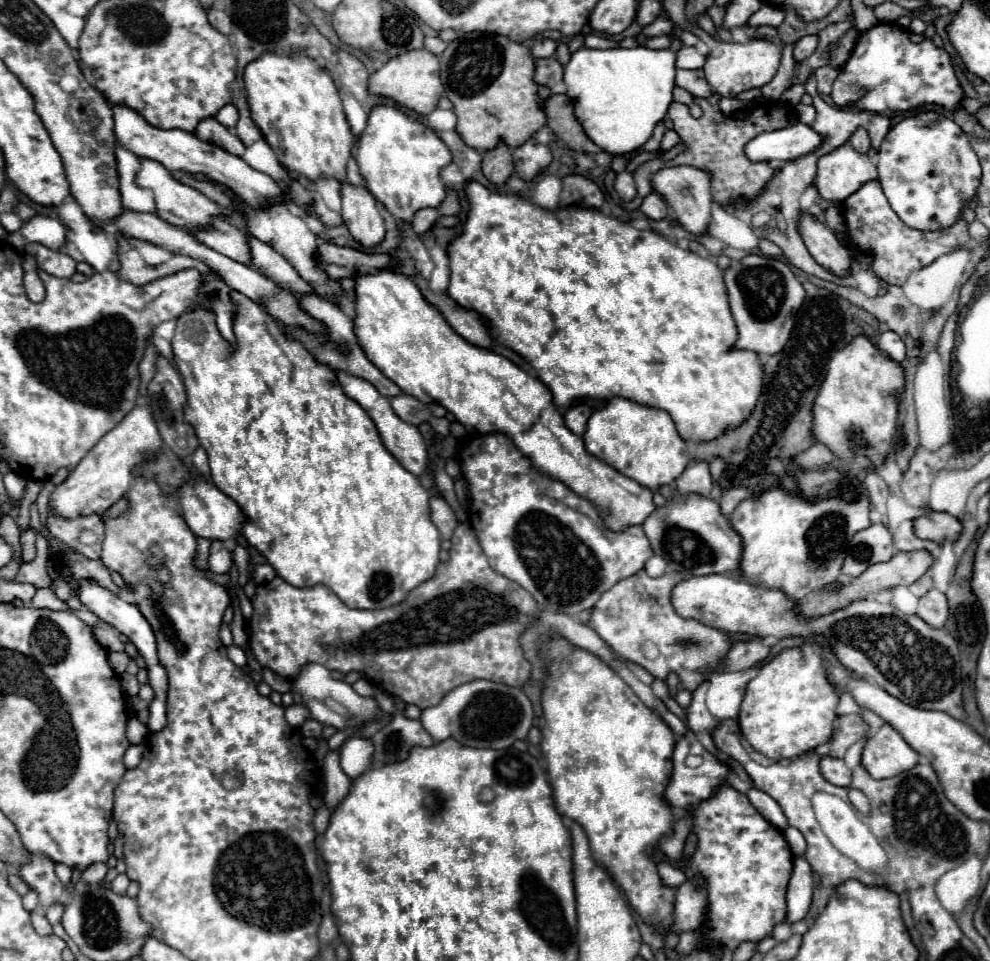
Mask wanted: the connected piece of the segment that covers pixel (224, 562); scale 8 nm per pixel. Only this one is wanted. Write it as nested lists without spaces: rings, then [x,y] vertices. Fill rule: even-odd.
[[[213,541],[211,543],[211,553],[209,553],[209,569],[213,573],[229,573],[233,565],[231,553],[225,549],[223,541]]]

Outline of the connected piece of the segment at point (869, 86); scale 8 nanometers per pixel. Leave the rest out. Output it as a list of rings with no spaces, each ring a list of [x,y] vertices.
[[[881,23],[861,33],[849,61],[839,69],[831,97],[839,107],[855,105],[873,113],[885,109],[907,111],[927,103],[941,105],[949,111],[961,103],[961,87],[945,49],[935,47],[931,39],[911,43],[905,29],[895,23]]]

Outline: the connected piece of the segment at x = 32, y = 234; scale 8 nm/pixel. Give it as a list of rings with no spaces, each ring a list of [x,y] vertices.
[[[35,215],[27,223],[23,223],[19,231],[11,233],[7,241],[17,251],[23,251],[23,247],[29,243],[41,243],[41,245],[47,245],[49,249],[61,249],[67,241],[67,225],[63,225],[55,217]]]

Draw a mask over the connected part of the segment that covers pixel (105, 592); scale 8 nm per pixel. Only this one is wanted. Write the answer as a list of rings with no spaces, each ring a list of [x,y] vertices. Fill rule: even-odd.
[[[79,579],[77,581],[77,593],[75,597],[91,611],[95,613],[101,621],[109,623],[111,627],[115,627],[119,633],[123,633],[125,637],[129,637],[133,641],[133,645],[137,647],[137,651],[141,653],[141,657],[147,661],[147,671],[149,671],[149,685],[155,689],[155,699],[153,703],[149,705],[149,711],[151,711],[151,717],[147,721],[147,729],[151,733],[157,733],[159,729],[163,729],[165,725],[165,699],[167,699],[167,673],[165,669],[159,665],[159,659],[157,659],[157,643],[155,643],[155,633],[151,629],[151,625],[147,625],[147,619],[139,613],[139,609],[127,601],[123,601],[121,597],[113,595],[109,589],[101,587],[97,581],[93,579]]]

